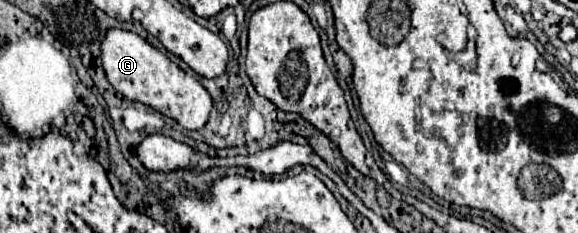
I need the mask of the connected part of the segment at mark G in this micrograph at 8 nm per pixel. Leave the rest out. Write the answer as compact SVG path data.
M116 28L108 30L102 42L102 64L108 82L128 100L142 102L158 110L160 114L176 120L188 130L200 130L208 122L212 112L212 98L206 88L138 34Z

